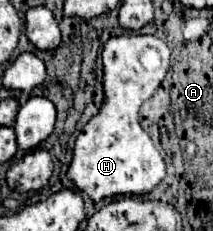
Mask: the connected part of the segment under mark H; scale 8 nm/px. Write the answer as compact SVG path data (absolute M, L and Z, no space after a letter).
M116 36L110 38L102 48L102 64L104 64L104 102L100 112L90 118L90 122L82 128L76 138L74 156L68 168L68 178L78 186L78 190L86 192L94 202L116 196L116 194L146 194L166 176L166 164L152 144L150 136L140 126L138 110L144 100L148 100L160 86L170 66L170 48L164 40L156 36Z

